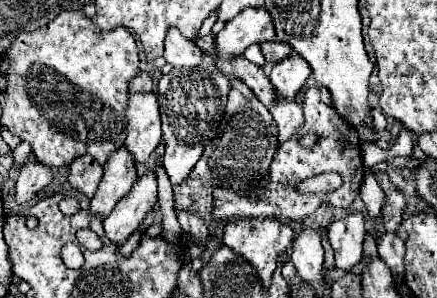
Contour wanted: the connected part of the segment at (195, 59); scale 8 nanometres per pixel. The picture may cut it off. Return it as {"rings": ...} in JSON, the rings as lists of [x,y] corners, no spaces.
{"rings":[[[170,29],[168,37],[166,37],[164,59],[172,67],[192,69],[192,67],[202,65],[202,51],[194,41],[186,39],[178,29]]]}

